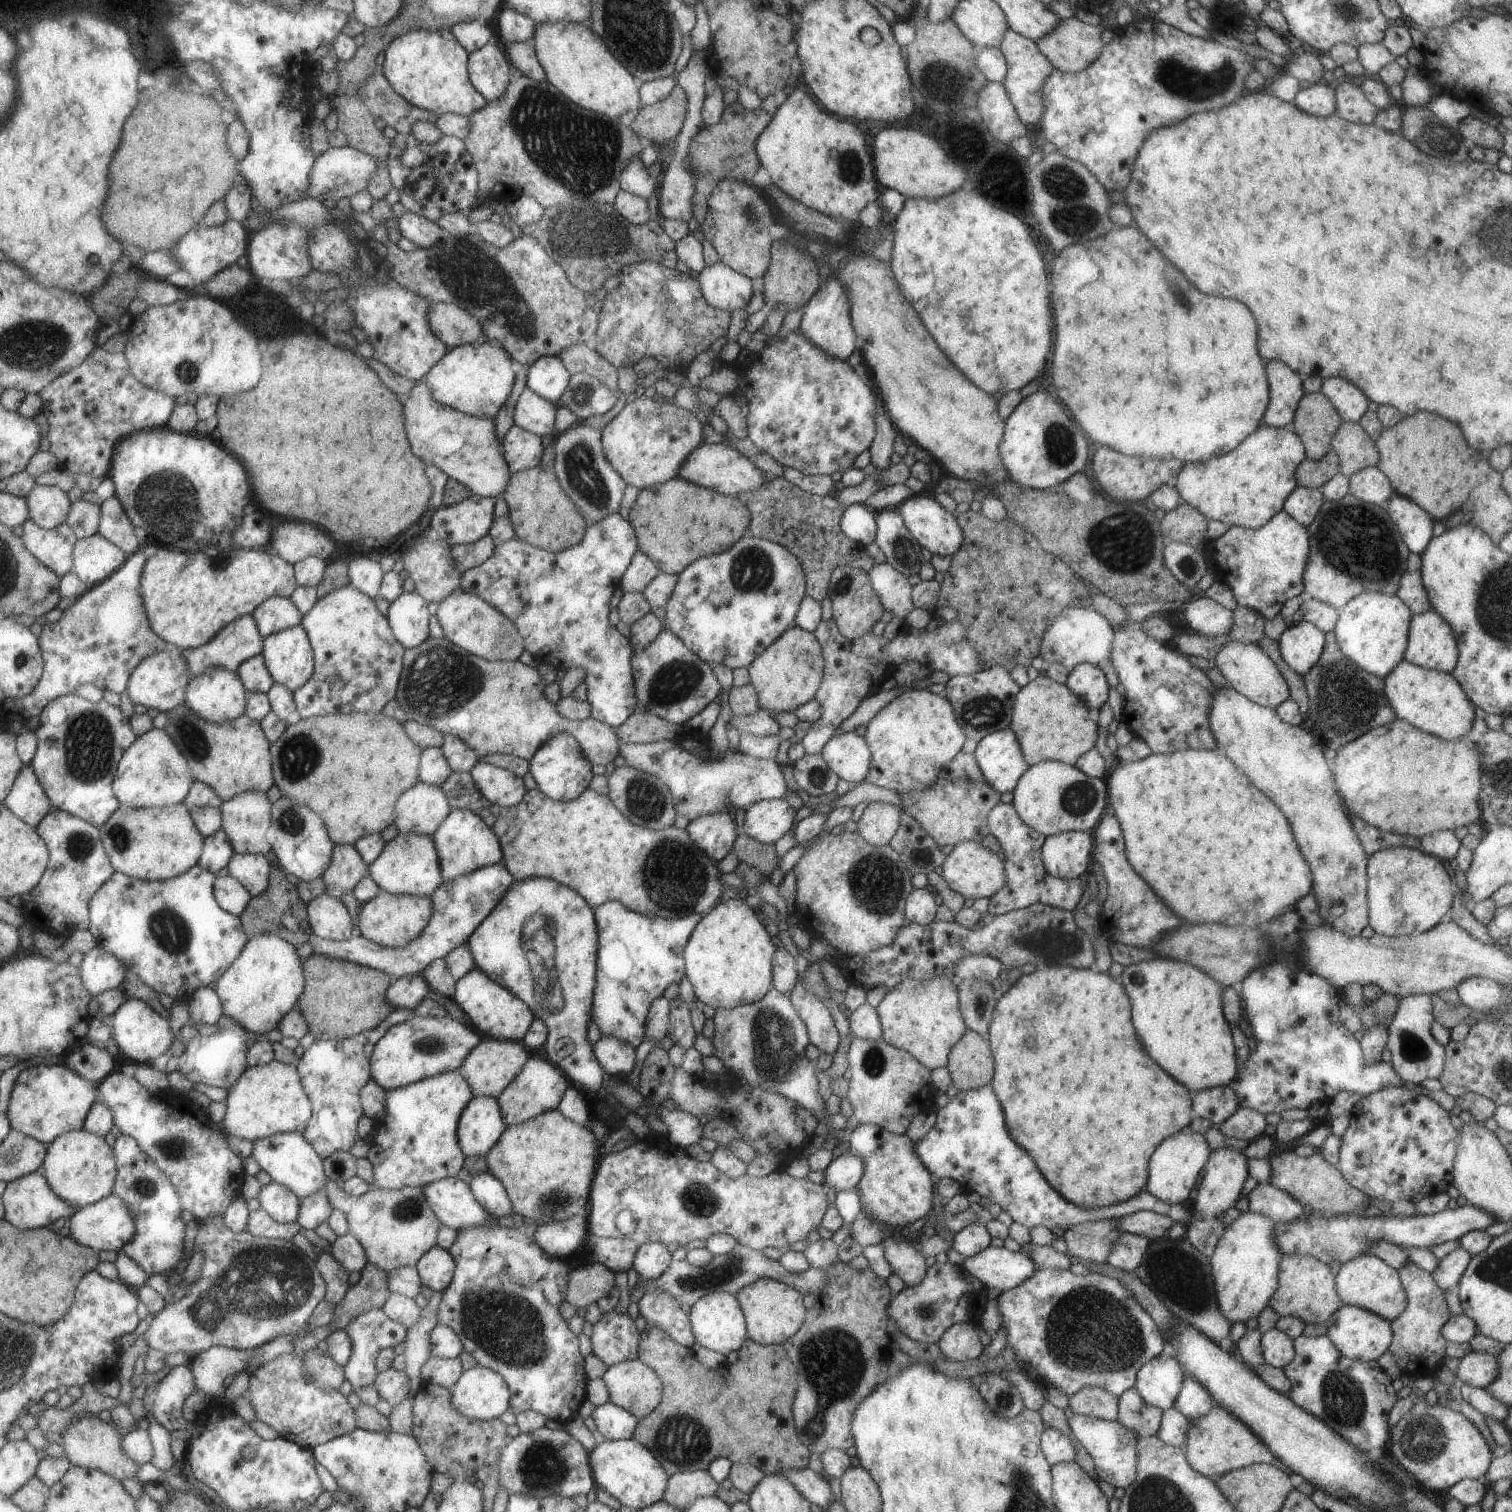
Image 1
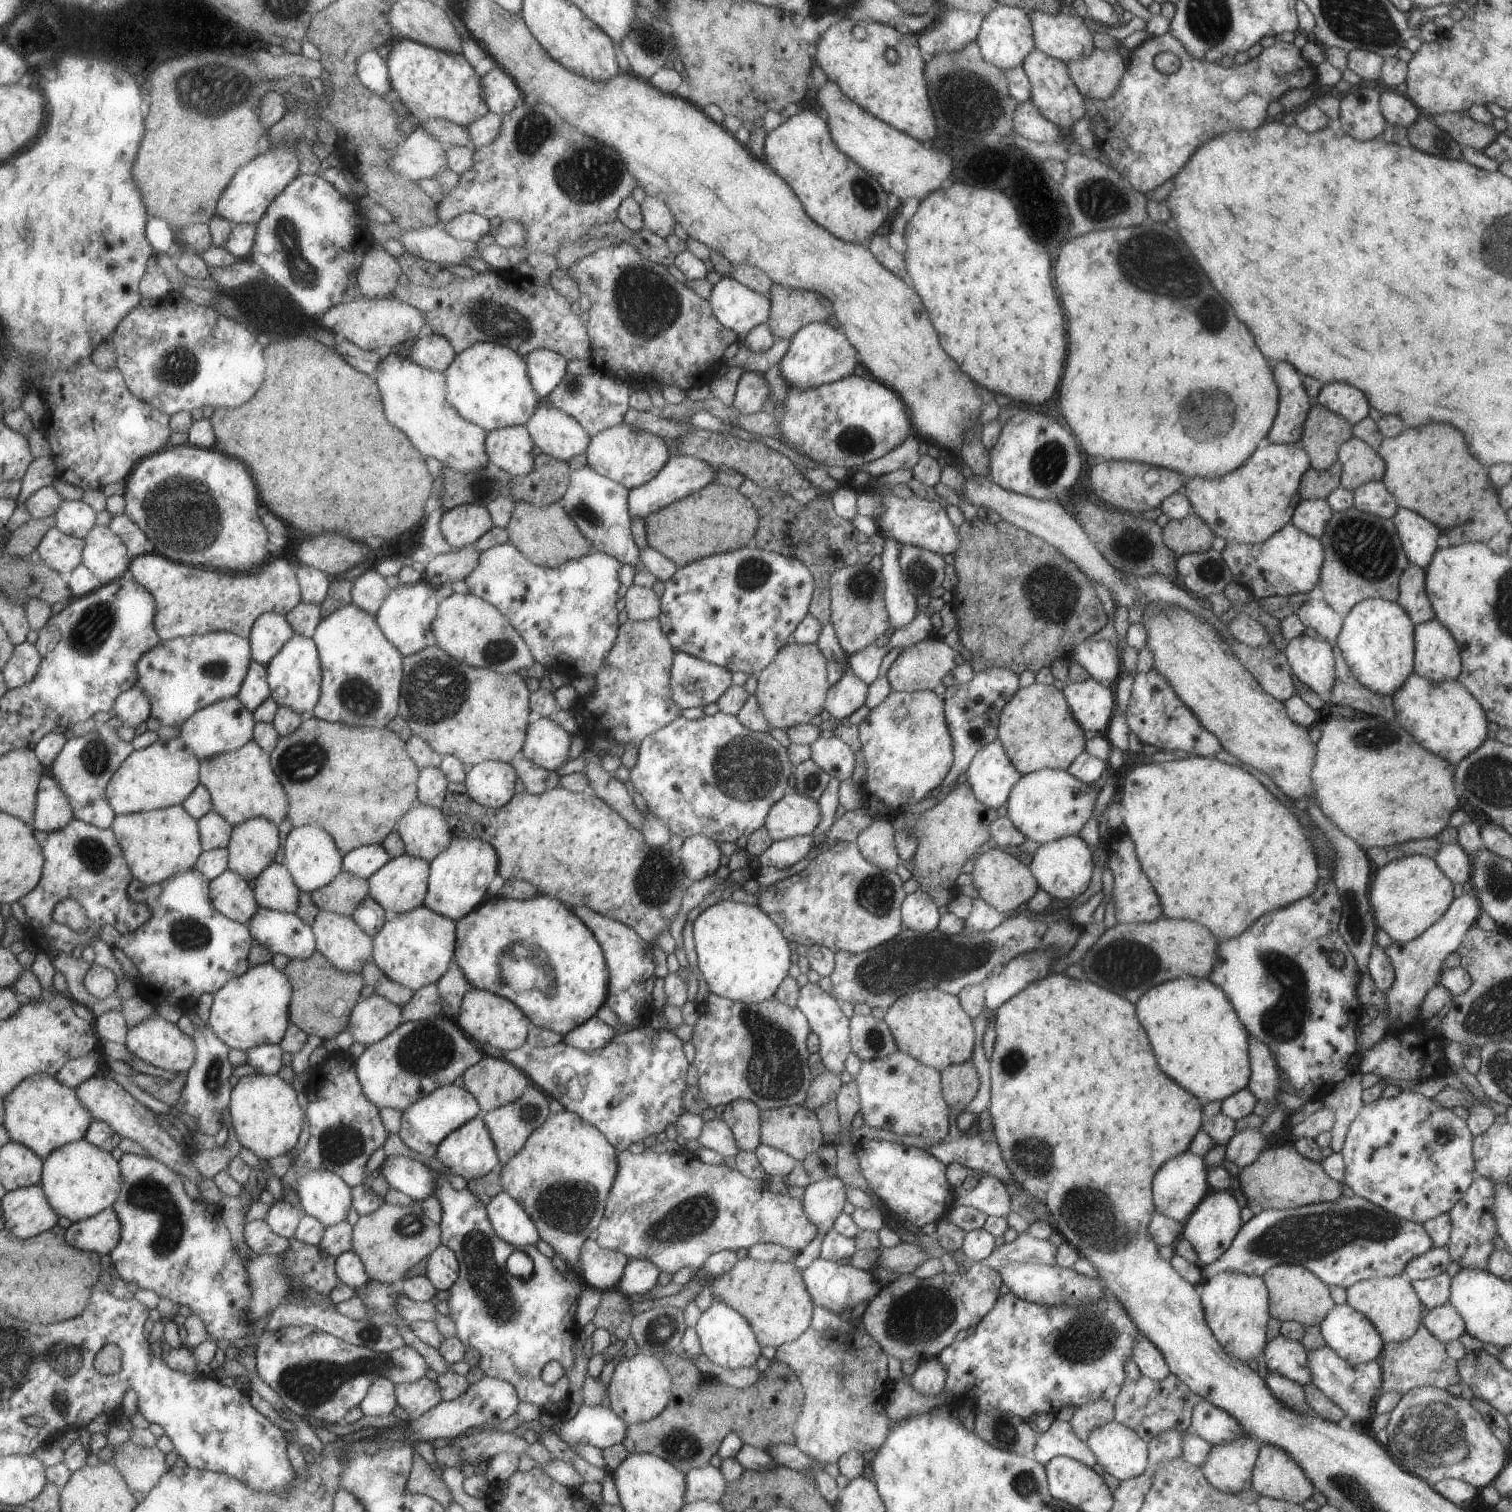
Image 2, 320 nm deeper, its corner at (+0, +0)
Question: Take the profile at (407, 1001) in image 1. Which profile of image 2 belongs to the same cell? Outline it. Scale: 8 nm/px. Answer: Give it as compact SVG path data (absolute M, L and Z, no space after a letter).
M372 994L352 1006L345 1030L350 1032L354 1042L366 1048L393 1032L402 1022L401 1013L401 1009L386 998Z

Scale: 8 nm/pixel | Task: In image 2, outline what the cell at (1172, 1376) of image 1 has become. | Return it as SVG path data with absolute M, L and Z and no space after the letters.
M1137 1333L1133 1341L1130 1359L1137 1365L1140 1374L1151 1380L1160 1381L1170 1373L1161 1352L1141 1333Z

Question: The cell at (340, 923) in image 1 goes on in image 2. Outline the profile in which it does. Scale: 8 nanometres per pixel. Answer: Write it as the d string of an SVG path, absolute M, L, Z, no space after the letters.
M318 911L310 927L314 934L318 952L342 973L360 974L366 961L369 961L372 957L372 938L365 934L351 917L329 911Z

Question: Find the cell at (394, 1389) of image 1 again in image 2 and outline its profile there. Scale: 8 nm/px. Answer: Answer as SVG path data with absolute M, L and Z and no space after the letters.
M421 1377L414 1383L401 1383L395 1385L394 1393L397 1404L407 1411L409 1419L420 1417L426 1410L433 1408L442 1400L437 1383L426 1377Z

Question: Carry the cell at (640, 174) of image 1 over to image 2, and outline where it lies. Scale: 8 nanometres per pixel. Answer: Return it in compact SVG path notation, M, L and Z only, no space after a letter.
M647 195L639 206L645 229L664 239L673 233L673 227L676 224L675 219L669 208L660 200Z

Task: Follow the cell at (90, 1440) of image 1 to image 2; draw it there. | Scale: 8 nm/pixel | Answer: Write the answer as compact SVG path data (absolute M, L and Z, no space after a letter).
M128 1440L114 1447L116 1449L111 1464L117 1467L133 1490L147 1494L169 1470L165 1464L165 1455L155 1445L151 1448L140 1447Z

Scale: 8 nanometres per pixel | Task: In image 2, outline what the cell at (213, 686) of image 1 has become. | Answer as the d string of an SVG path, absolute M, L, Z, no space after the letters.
M226 698L196 710L179 728L179 739L191 750L197 760L210 759L213 755L241 748L252 739L255 726L252 714L237 700Z

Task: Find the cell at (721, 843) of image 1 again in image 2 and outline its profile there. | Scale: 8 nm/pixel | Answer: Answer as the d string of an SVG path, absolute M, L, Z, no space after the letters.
M703 835L683 840L679 858L683 874L691 881L700 881L713 874L719 867L721 851L717 843Z

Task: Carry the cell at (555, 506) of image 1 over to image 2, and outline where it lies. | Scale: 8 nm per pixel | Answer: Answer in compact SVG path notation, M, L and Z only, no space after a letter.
M523 502L514 503L505 529L508 532L508 542L537 566L555 568L565 561L588 555L593 550L571 517L557 502L546 507L536 507Z

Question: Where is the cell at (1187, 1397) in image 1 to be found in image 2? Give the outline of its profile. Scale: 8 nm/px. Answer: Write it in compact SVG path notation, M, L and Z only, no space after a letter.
M1205 1399L1193 1407L1191 1424L1185 1432L1197 1435L1210 1445L1228 1443L1247 1436L1236 1418Z

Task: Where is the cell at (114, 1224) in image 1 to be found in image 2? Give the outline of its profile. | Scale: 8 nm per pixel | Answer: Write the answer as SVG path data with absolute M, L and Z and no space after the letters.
M108 1208L97 1216L72 1222L64 1237L79 1250L109 1254L120 1242L120 1222L116 1212Z

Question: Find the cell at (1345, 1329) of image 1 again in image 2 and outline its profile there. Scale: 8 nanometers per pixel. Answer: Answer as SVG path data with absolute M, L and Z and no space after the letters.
M1347 1303L1333 1305L1333 1308L1323 1317L1319 1324L1321 1336L1327 1345L1339 1358L1348 1363L1358 1365L1372 1360L1378 1360L1384 1342L1375 1330L1372 1322L1362 1313L1351 1308Z

